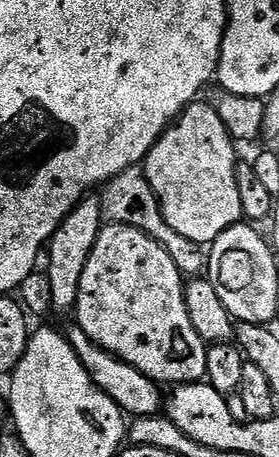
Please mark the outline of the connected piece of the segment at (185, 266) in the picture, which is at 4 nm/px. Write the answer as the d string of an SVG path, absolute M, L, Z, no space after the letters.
M142 165L127 167L119 175L108 180L99 194L103 222L108 224L121 224L133 226L143 233L149 234L154 240L165 246L166 252L173 262L177 263L180 273L189 278L195 278L206 271L206 251L202 245L194 243L189 238L184 238L165 222L160 200L153 193L147 178L146 169Z

